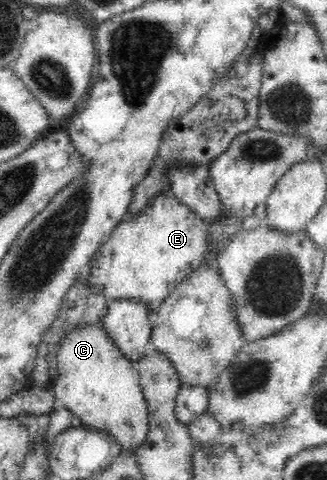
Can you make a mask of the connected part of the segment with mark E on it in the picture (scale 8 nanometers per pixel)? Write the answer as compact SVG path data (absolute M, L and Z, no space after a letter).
M158 195L156 199L150 200L150 205L144 207L142 213L138 213L136 217L132 217L130 221L128 219L123 220L118 224L112 231L112 233L103 243L100 248L94 253L94 256L89 261L86 272L89 272L89 287L95 287L99 289L109 300L120 300L120 299L132 299L134 301L141 301L142 303L161 303L170 295L175 287L178 287L182 281L186 279L194 270L197 270L201 266L201 261L205 257L210 257L212 251L214 251L214 244L212 240L207 236L207 224L200 218L194 211L188 208L186 205L180 203L175 197L167 197L167 195Z

